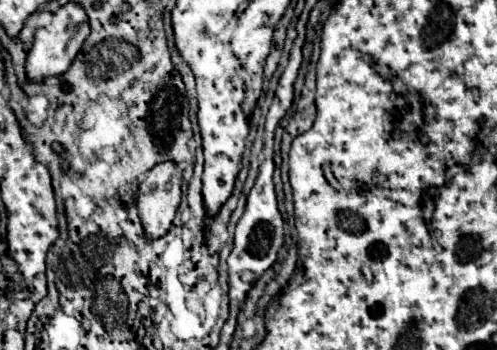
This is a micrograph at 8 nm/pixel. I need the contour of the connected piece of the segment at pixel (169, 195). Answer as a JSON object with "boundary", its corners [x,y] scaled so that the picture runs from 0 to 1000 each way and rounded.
{"boundary":[[[350,463],[314,469],[282,514],[274,589],[278,589],[278,617],[286,623],[286,651],[294,657],[294,674],[306,674],[306,686],[330,674],[338,663],[338,651],[346,646],[346,629],[350,629],[350,611],[362,589],[362,560],[366,560],[362,526],[366,526],[366,486]]]}

